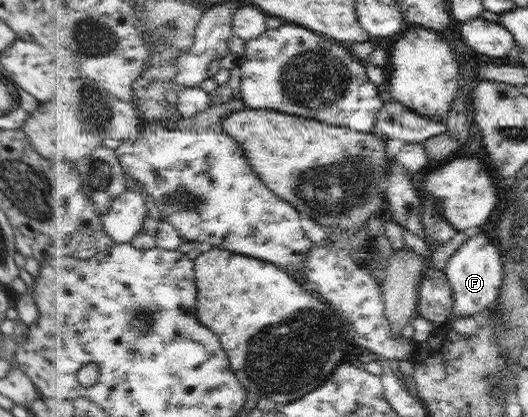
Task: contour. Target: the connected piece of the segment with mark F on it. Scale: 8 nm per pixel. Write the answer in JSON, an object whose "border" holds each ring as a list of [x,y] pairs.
{"border":[[[478,233],[469,238],[450,258],[444,268],[454,286],[454,317],[448,326],[457,319],[471,317],[496,308],[499,294],[505,282],[503,255],[496,241],[488,233]]]}

